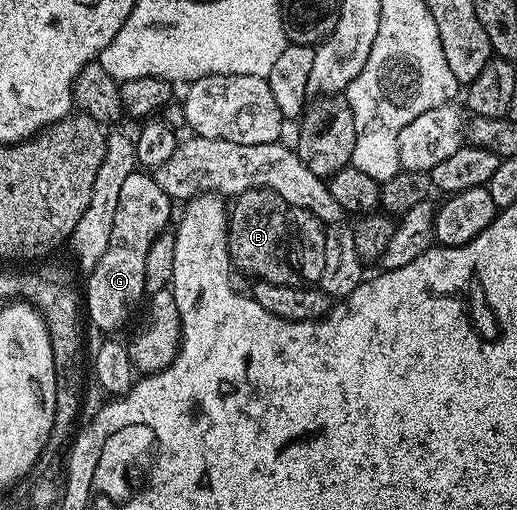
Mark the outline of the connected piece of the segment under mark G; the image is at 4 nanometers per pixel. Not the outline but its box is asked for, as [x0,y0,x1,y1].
[83,172,174,330]

